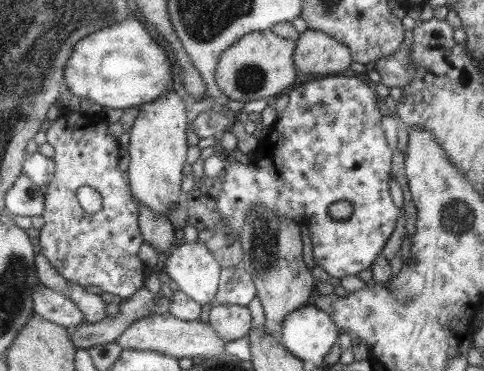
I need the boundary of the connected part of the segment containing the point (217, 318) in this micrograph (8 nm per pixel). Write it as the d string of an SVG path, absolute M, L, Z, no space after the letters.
M236 304L214 305L209 315L212 328L226 342L244 338L249 334L251 320L248 307Z

